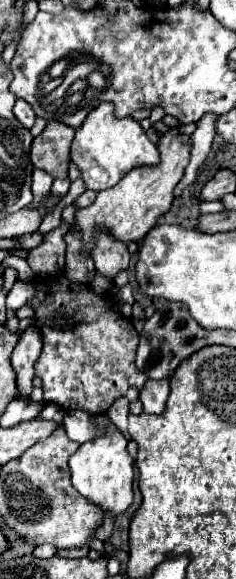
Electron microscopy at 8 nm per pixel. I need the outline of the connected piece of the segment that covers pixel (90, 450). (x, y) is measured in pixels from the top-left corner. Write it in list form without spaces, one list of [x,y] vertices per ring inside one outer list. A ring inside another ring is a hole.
[[[105,414],[95,416],[95,422],[97,426],[105,428],[107,434],[81,444],[79,450],[69,458],[71,482],[83,498],[87,498],[99,510],[109,512],[117,518],[125,514],[125,510],[133,504],[133,458],[127,454],[125,436]]]

